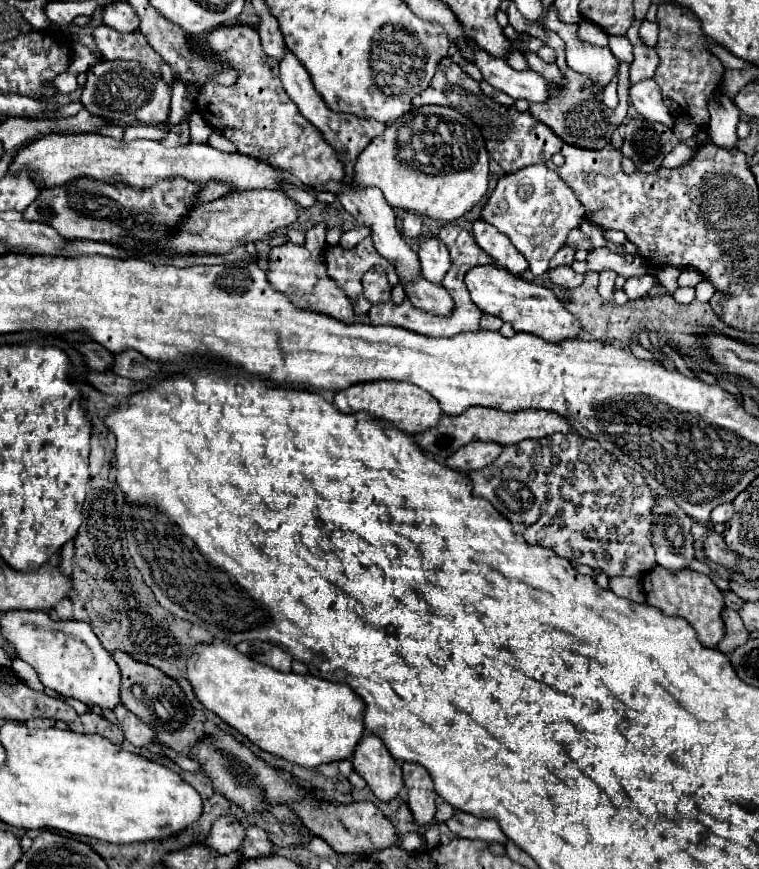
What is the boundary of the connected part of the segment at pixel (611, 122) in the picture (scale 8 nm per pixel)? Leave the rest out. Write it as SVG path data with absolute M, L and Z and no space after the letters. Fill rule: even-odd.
M564 57L556 59L556 63L562 69L564 77L568 79L568 87L556 87L556 95L546 103L532 103L530 105L532 117L536 121L548 125L568 145L574 145L574 147L580 147L580 149L604 149L604 145L610 143L610 137L612 137L614 129L624 123L628 103L620 103L616 109L604 107L600 103L598 95L594 95L590 91L592 81L588 77L584 77L584 75L572 71L570 67L566 67ZM562 119L564 119L564 127L562 127Z

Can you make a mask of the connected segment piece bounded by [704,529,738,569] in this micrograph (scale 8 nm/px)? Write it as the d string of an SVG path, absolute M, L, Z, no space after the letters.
M708 529L708 535L704 539L704 553L706 553L706 557L710 561L720 563L720 565L724 565L728 569L732 569L738 563L738 555L728 551L726 543L722 541L722 537L714 529Z

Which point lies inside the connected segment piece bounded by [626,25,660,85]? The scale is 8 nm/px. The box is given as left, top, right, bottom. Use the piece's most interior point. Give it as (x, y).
(646, 60)

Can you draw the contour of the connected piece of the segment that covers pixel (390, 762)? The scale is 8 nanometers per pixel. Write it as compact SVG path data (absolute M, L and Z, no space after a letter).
M364 733L364 741L356 745L350 761L354 771L370 785L380 801L392 801L404 787L400 765L388 753L380 737L372 733Z

